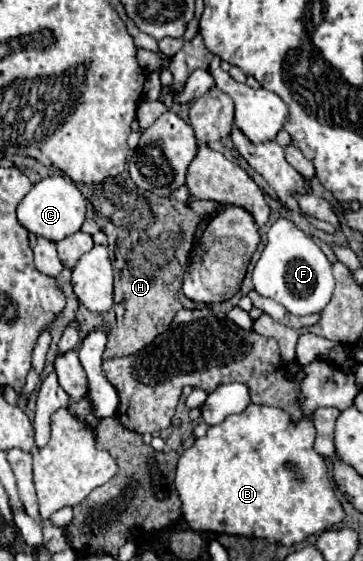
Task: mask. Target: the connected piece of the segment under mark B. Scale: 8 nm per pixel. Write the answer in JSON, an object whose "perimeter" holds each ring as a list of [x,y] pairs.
{"perimeter":[[[248,405],[240,415],[228,415],[222,423],[194,441],[176,467],[176,489],[184,519],[194,531],[212,531],[244,537],[262,537],[280,545],[296,545],[306,537],[332,529],[342,523],[344,509],[330,483],[326,459],[314,451],[314,423],[302,417],[298,423],[280,407]]]}

